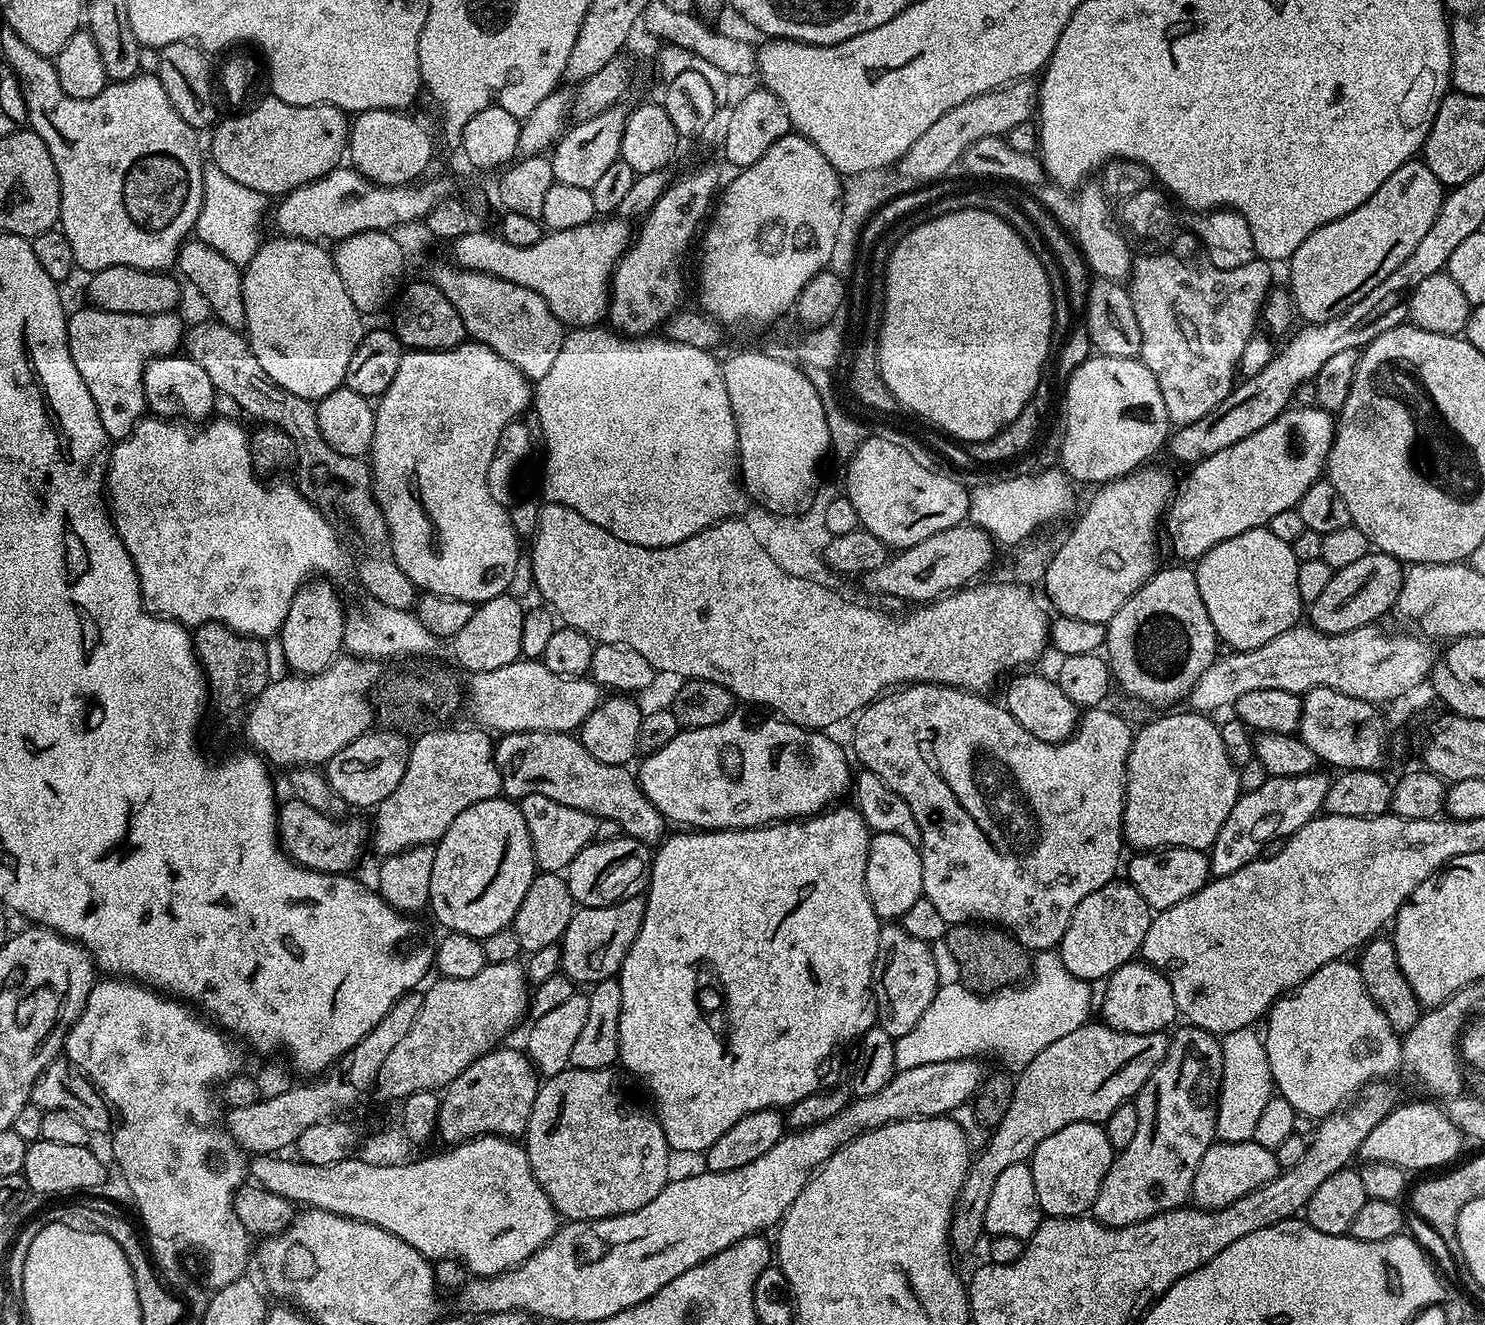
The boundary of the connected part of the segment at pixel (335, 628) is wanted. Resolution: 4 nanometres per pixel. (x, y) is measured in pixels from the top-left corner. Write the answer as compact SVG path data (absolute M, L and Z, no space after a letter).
M313 578L303 584L290 602L278 639L289 669L298 676L313 676L326 670L341 655L346 609L331 579Z

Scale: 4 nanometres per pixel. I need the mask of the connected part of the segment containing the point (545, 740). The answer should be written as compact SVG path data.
M506 732L495 741L496 765L502 778L502 792L505 797L518 802L530 794L542 794L542 798L550 798L554 802L562 802L562 806L574 806L574 810L588 812L601 820L613 820L620 824L620 831L625 836L633 836L643 840L649 846L656 846L666 835L664 815L656 809L654 802L646 798L640 788L640 781L622 764L598 762L586 746L580 744L575 735L567 732Z

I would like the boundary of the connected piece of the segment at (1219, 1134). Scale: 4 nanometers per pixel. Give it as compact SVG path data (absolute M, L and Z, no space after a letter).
M1255 1027L1225 1032L1219 1037L1222 1050L1222 1078L1216 1102L1216 1140L1246 1142L1252 1139L1254 1126L1266 1102L1274 1095L1272 1071L1266 1058L1264 1041Z

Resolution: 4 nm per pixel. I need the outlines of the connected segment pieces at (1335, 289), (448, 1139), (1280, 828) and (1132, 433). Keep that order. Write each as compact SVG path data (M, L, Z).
M1413 158L1404 164L1358 210L1350 210L1342 218L1334 222L1326 222L1306 242L1296 244L1296 249L1291 260L1287 261L1288 284L1290 295L1294 301L1294 312L1297 317L1301 316L1304 324L1321 324L1330 322L1330 318L1338 318L1354 302L1366 298L1378 282L1386 282L1410 254L1414 254L1414 246L1422 242L1426 230L1434 226L1434 218L1438 218L1438 210L1442 206L1446 195L1445 185L1441 184L1438 178L1434 178L1434 172L1425 166L1423 159Z
M503 1047L470 1062L470 1066L443 1089L434 1125L443 1143L455 1146L477 1136L489 1135L516 1138L527 1131L530 1110L534 1110L534 1098L541 1081L532 1061L521 1049L519 1052L516 1048Z
M1323 770L1301 776L1274 776L1259 790L1245 792L1230 810L1226 826L1218 830L1218 838L1210 849L1210 872L1213 877L1229 876L1265 851L1267 844L1283 841L1299 828L1315 820L1324 807L1330 776Z
M1092 354L1065 384L1059 463L1073 481L1107 484L1149 463L1155 457L1152 455L1165 447L1170 436L1166 402L1162 402L1162 390L1143 360Z

